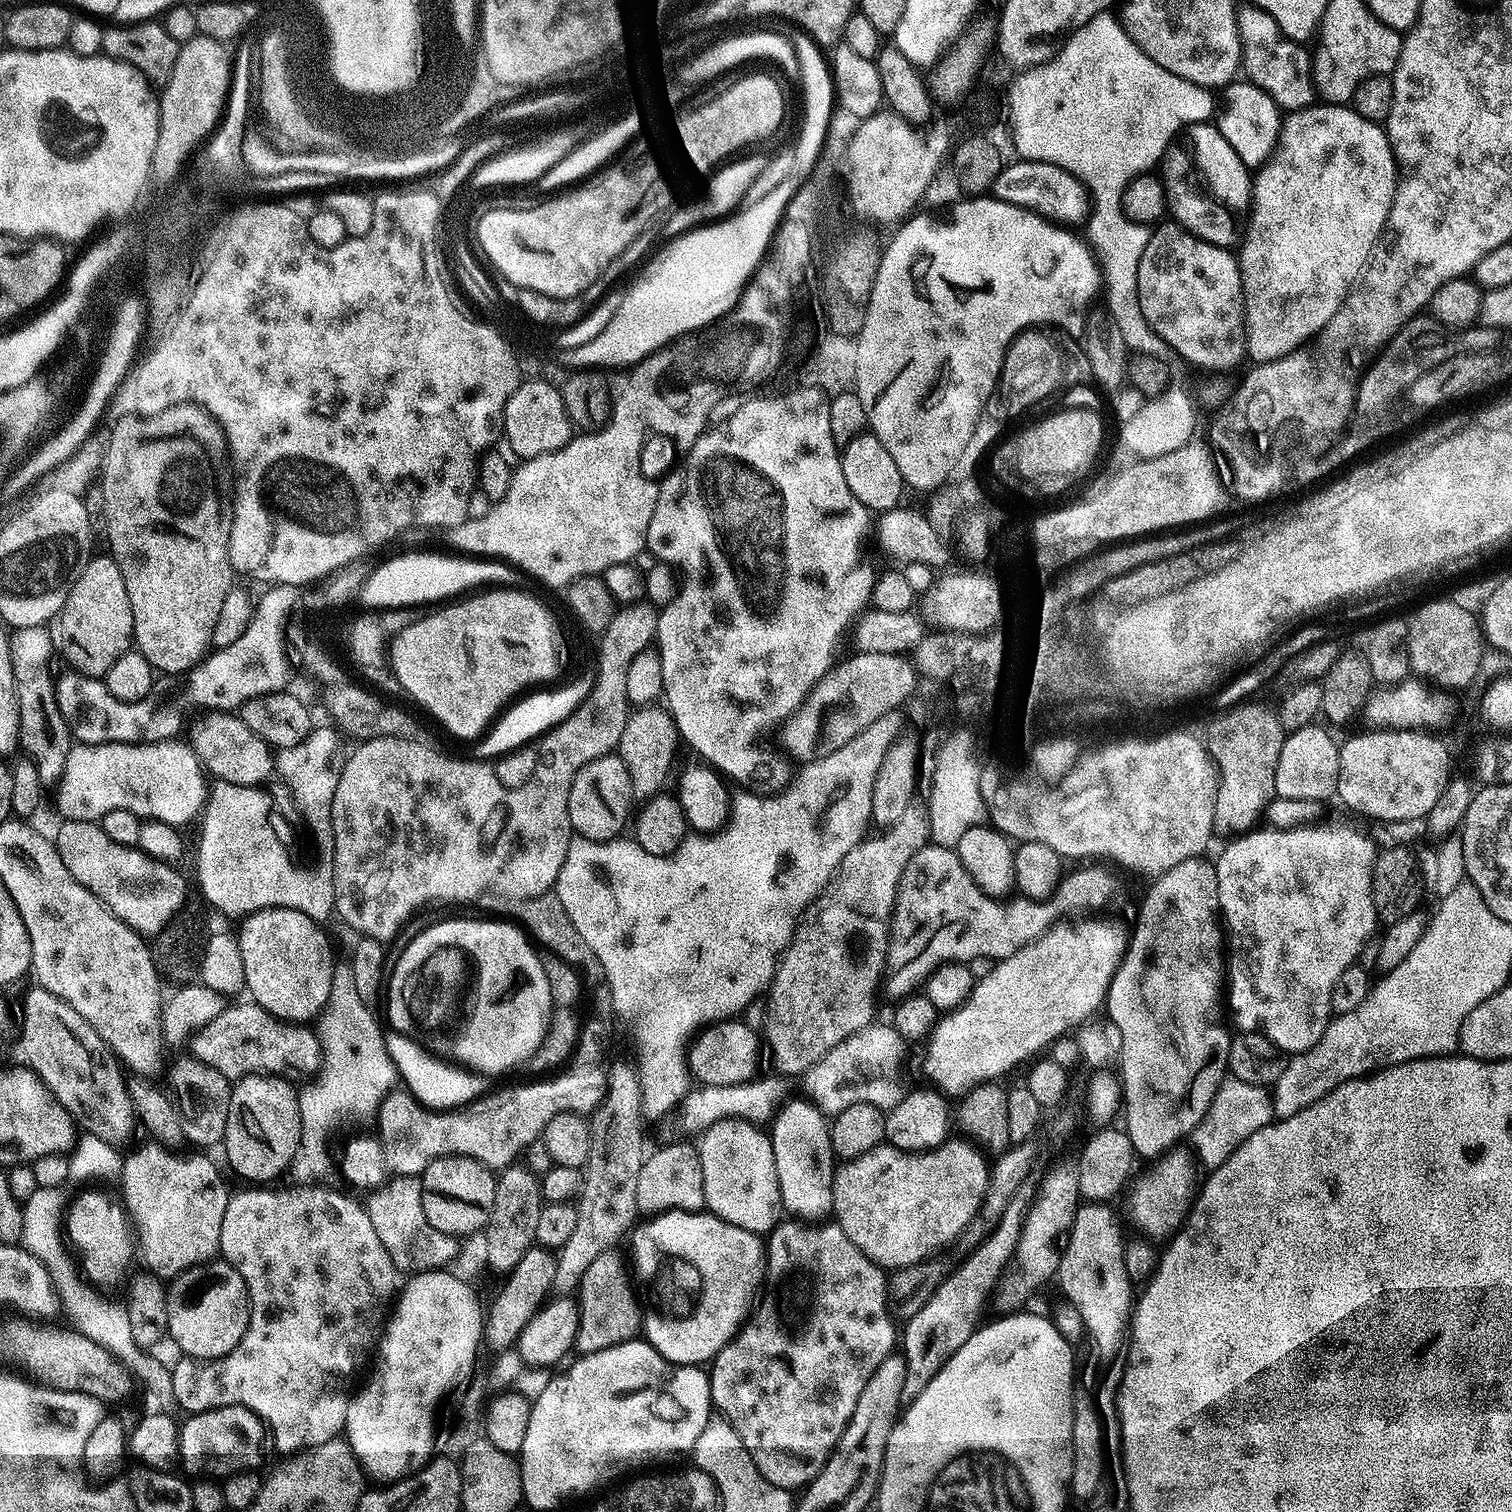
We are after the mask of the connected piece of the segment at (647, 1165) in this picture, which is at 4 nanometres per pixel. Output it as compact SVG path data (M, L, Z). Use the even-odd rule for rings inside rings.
M664 1144L657 1152L649 1151L638 1170L636 1206L641 1213L655 1214L669 1210L695 1212L705 1207L700 1149L692 1144Z

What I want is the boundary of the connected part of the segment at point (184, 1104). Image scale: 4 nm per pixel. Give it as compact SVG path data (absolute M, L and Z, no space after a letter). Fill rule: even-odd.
M185 1054L181 1060L176 1060L172 1064L170 1092L174 1097L176 1107L180 1110L184 1140L192 1143L189 1145L199 1146L204 1150L208 1150L211 1144L219 1145L224 1139L226 1118L230 1114L232 1084L228 1077L214 1070L214 1066L206 1066L206 1062L197 1060L191 1054Z

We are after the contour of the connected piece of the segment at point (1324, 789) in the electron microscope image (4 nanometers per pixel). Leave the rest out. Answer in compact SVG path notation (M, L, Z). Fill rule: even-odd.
M1309 726L1285 735L1284 745L1278 754L1278 766L1274 770L1276 796L1282 800L1324 800L1336 790L1340 750L1337 741L1332 741L1329 729Z

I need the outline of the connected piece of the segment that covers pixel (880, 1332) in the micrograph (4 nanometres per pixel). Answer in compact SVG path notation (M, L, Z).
M788 1218L776 1225L766 1236L766 1287L755 1305L754 1311L745 1319L741 1329L732 1340L716 1355L710 1364L712 1381L712 1403L719 1415L729 1420L738 1430L748 1453L758 1466L761 1474L774 1486L789 1490L803 1489L824 1469L824 1463L832 1457L836 1443L842 1438L862 1390L866 1390L866 1382L878 1370L878 1366L887 1356L893 1355L898 1344L898 1324L892 1321L888 1313L888 1296L890 1297L890 1280L885 1269L875 1264L847 1237L842 1226L835 1222L805 1222L800 1218Z

